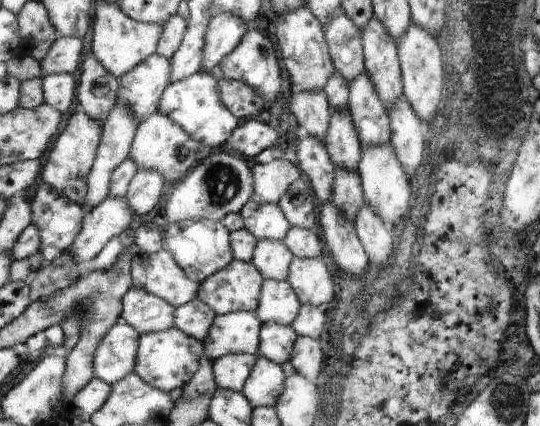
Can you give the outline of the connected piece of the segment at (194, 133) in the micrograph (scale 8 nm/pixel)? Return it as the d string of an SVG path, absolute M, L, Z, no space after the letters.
M198 72L184 81L168 83L160 97L157 110L181 126L190 138L209 148L210 154L223 150L225 142L238 126L238 119L222 104L217 82L211 73Z

